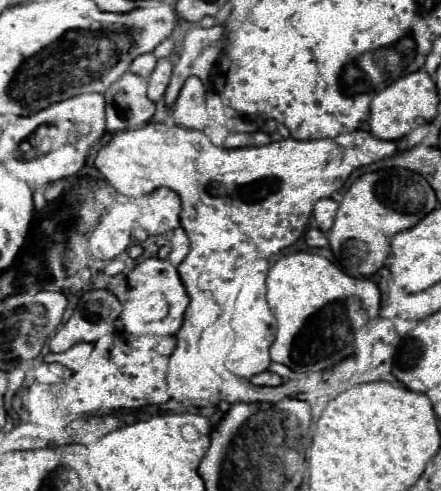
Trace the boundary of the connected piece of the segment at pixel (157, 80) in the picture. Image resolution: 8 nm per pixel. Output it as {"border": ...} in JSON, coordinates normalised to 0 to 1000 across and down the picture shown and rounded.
{"border":[[[365,118],[356,126],[356,134],[351,134],[351,143],[338,155],[338,187],[333,187],[333,196],[342,204],[365,204],[370,200],[370,191],[374,191],[374,183],[383,175],[388,151],[392,151],[388,122],[383,118]]]}

